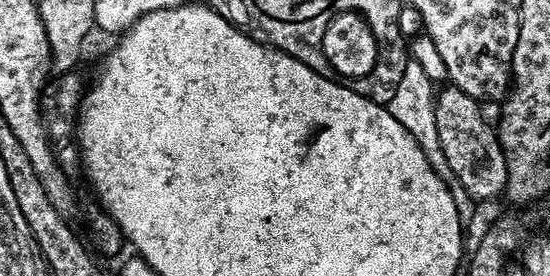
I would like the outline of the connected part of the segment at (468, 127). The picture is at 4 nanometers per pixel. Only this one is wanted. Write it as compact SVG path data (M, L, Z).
M451 84L445 85L436 95L438 140L446 156L448 174L456 177L455 181L477 203L484 202L487 198L501 197L508 179L504 149L500 147L497 131L493 123L491 126L484 119L480 110L483 110L481 103Z

